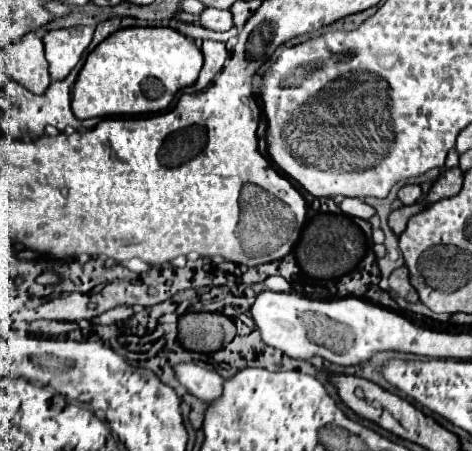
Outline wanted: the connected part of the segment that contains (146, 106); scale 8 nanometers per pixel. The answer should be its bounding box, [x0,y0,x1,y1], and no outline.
[73,27,203,119]

